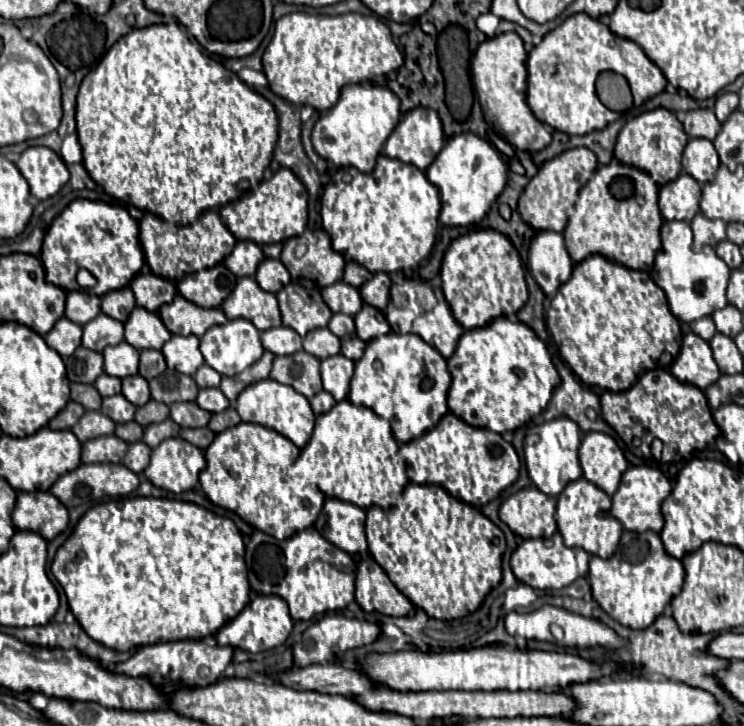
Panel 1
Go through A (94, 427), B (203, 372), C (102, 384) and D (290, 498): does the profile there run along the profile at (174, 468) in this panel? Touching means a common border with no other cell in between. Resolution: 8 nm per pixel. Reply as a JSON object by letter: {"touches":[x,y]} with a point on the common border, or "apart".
{"A":"apart","B":"apart","C":"apart","D":{"touches":[203,470]}}

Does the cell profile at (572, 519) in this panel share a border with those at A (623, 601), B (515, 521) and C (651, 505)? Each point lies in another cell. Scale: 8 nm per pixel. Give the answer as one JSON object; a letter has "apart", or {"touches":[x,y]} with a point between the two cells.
{"A":{"touches":[614,551]},"B":{"touches":[556,507]},"C":{"touches":[614,515]}}

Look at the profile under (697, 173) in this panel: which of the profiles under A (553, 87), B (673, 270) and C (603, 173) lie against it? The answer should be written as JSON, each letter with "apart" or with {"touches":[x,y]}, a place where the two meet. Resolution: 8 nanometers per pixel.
{"A":"apart","B":"apart","C":"apart"}

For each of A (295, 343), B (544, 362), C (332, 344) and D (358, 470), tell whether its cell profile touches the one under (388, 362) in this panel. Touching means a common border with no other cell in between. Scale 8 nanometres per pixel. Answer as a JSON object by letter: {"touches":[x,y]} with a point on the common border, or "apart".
{"A":"apart","B":{"touches":[449,386]},"C":"apart","D":{"touches":[377,415]}}

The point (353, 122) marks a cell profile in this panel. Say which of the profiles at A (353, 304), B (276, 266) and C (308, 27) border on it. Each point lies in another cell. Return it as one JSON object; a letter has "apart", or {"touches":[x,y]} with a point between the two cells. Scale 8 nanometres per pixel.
{"A":"apart","B":"apart","C":{"touches":[341,90]}}

